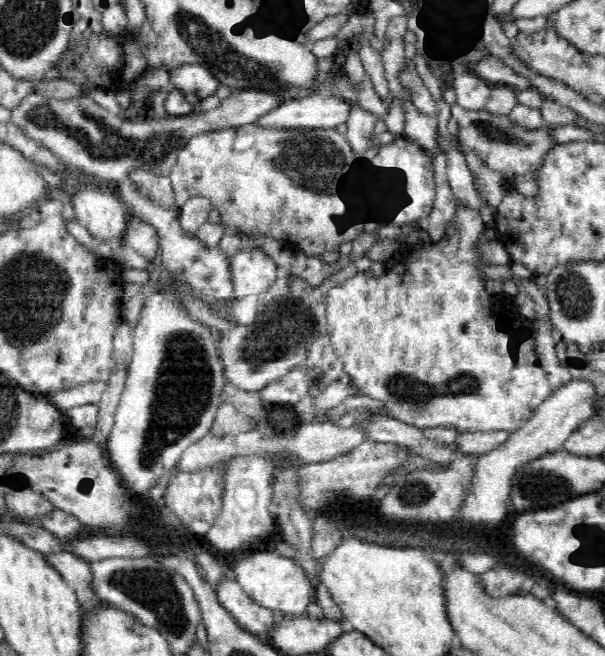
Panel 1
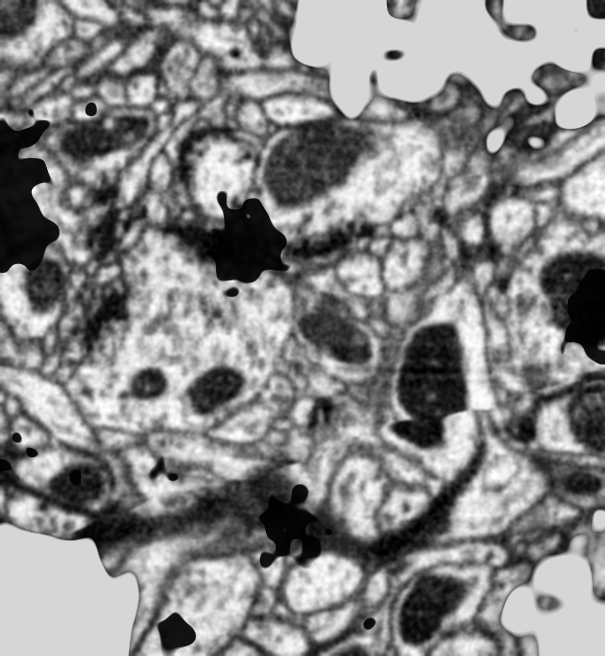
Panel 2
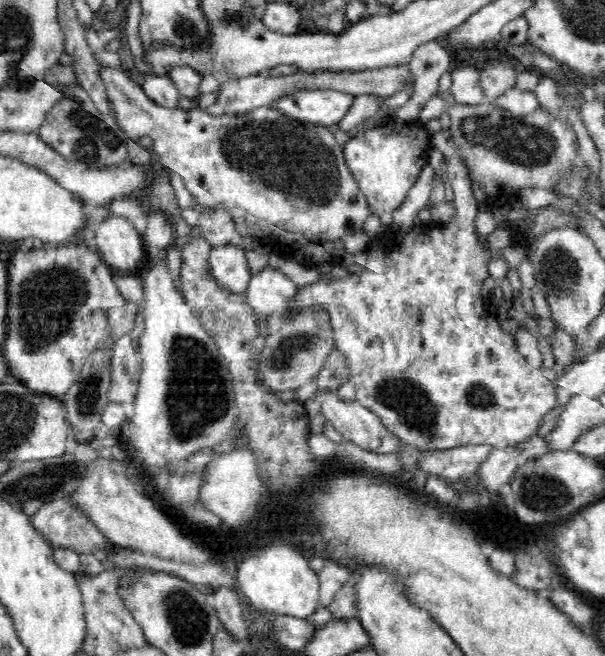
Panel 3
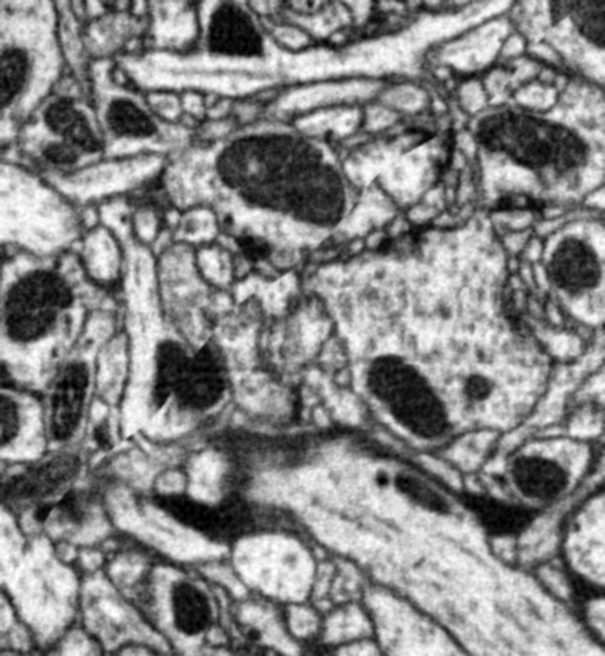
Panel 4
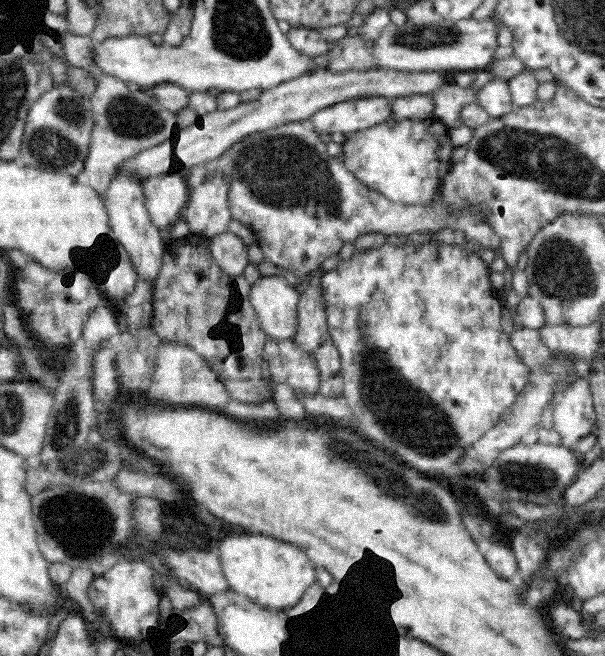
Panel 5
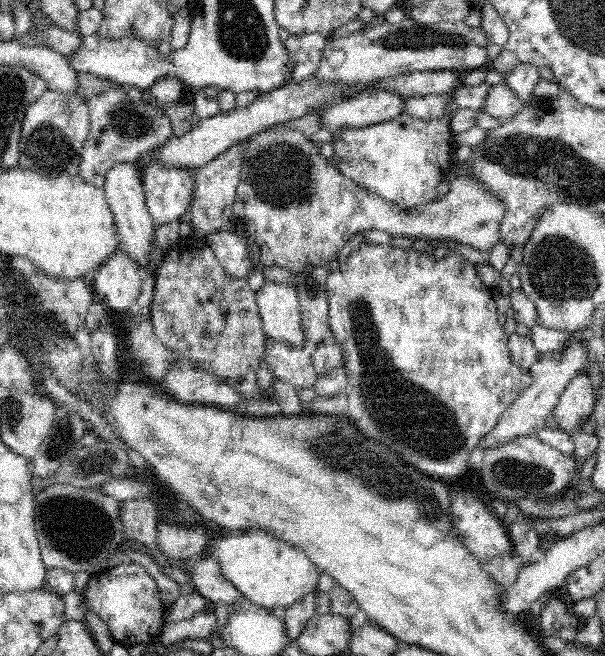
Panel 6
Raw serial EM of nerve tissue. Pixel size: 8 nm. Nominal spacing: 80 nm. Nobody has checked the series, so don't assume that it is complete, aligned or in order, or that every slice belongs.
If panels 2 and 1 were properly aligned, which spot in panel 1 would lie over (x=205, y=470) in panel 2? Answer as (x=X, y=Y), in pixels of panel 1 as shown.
(x=411, y=473)

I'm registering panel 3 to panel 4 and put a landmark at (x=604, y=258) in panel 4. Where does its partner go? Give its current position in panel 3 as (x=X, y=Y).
(x=585, y=258)

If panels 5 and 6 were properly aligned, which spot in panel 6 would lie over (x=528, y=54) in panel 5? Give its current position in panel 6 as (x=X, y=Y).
(x=528, y=54)

